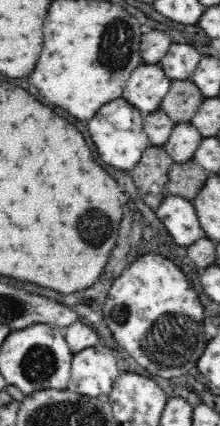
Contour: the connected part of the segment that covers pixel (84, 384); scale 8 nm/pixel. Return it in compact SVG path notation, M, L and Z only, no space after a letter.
M103 343L90 346L78 352L72 358L70 380L75 384L75 390L82 395L88 397L105 398L113 385L116 378L120 375L124 368L117 368L118 352L111 350L110 347Z

